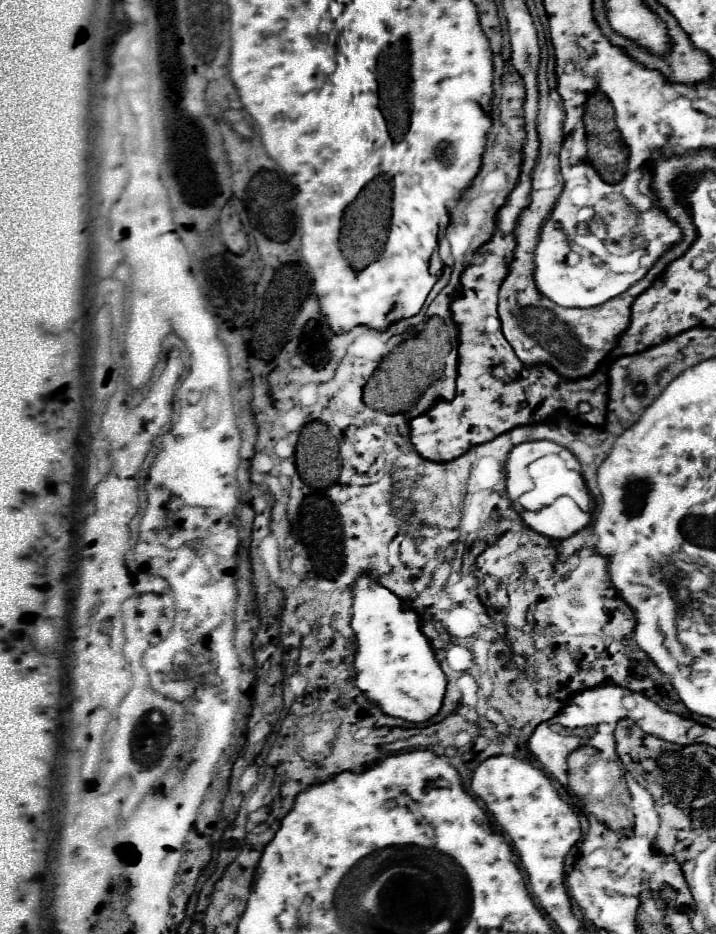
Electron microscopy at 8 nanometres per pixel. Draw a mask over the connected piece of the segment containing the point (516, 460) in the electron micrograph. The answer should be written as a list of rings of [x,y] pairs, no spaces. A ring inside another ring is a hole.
[[[528,441],[528,443],[520,443],[516,445],[510,455],[508,455],[508,461],[506,461],[506,467],[508,467],[508,475],[506,475],[506,491],[512,503],[519,503],[518,499],[522,493],[530,491],[534,483],[527,474],[528,466],[532,461],[548,455],[548,453],[556,453],[560,455],[566,465],[570,469],[580,469],[580,463],[576,461],[576,457],[562,445],[554,443],[554,441]]]

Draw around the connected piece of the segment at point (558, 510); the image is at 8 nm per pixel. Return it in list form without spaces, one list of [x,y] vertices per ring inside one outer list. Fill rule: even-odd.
[[[560,497],[554,505],[544,507],[540,513],[524,511],[522,519],[532,531],[536,531],[544,537],[568,539],[574,533],[578,533],[580,529],[584,529],[592,517],[590,517],[590,513],[580,511],[572,499]]]

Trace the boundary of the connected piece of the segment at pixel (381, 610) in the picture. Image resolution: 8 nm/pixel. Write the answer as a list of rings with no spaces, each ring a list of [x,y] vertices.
[[[362,575],[354,585],[352,609],[352,629],[356,635],[354,671],[360,691],[380,703],[386,715],[412,723],[428,721],[440,709],[446,675],[434,657],[430,641],[420,633],[414,611],[404,609],[394,593],[374,583],[368,575]]]

